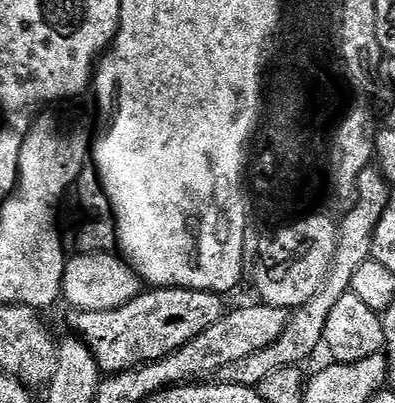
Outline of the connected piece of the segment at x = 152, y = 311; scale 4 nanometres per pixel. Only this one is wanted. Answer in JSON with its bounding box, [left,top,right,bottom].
[71,288,225,373]

